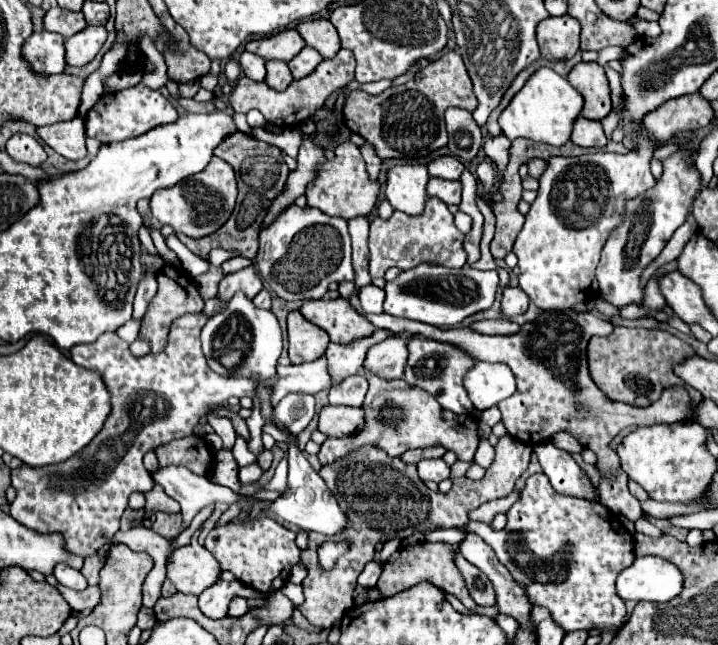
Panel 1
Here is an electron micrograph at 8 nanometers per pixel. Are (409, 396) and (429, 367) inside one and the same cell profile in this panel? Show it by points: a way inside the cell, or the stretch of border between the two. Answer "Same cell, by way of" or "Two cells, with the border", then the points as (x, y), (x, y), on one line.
Two cells, with the border (403, 378), (409, 385), (428, 391), (437, 399), (443, 409), (452, 411), (457, 415), (472, 413)

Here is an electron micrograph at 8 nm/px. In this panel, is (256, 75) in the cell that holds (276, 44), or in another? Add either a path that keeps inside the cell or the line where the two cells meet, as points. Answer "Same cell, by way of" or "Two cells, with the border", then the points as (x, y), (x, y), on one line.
Two cells, with the border (245, 50), (250, 51), (255, 55), (261, 56), (262, 58), (265, 58), (266, 61)

